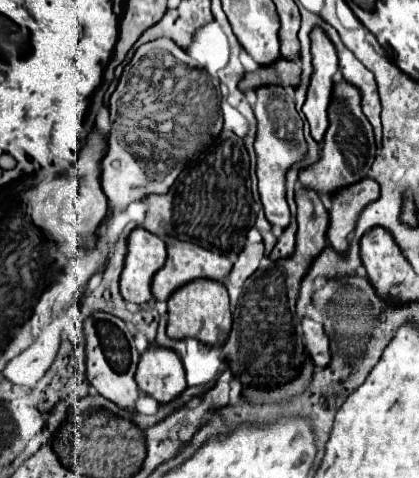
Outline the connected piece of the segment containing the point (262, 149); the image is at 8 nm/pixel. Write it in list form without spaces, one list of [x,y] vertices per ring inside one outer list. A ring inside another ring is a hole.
[[[265,86],[265,88],[259,88],[255,94],[257,94],[257,104],[253,110],[259,126],[257,140],[255,140],[259,194],[261,194],[265,218],[269,220],[269,224],[285,230],[291,222],[289,204],[285,200],[285,174],[307,154],[307,142],[303,138],[303,120],[295,110],[293,90],[287,90],[281,86]]]

